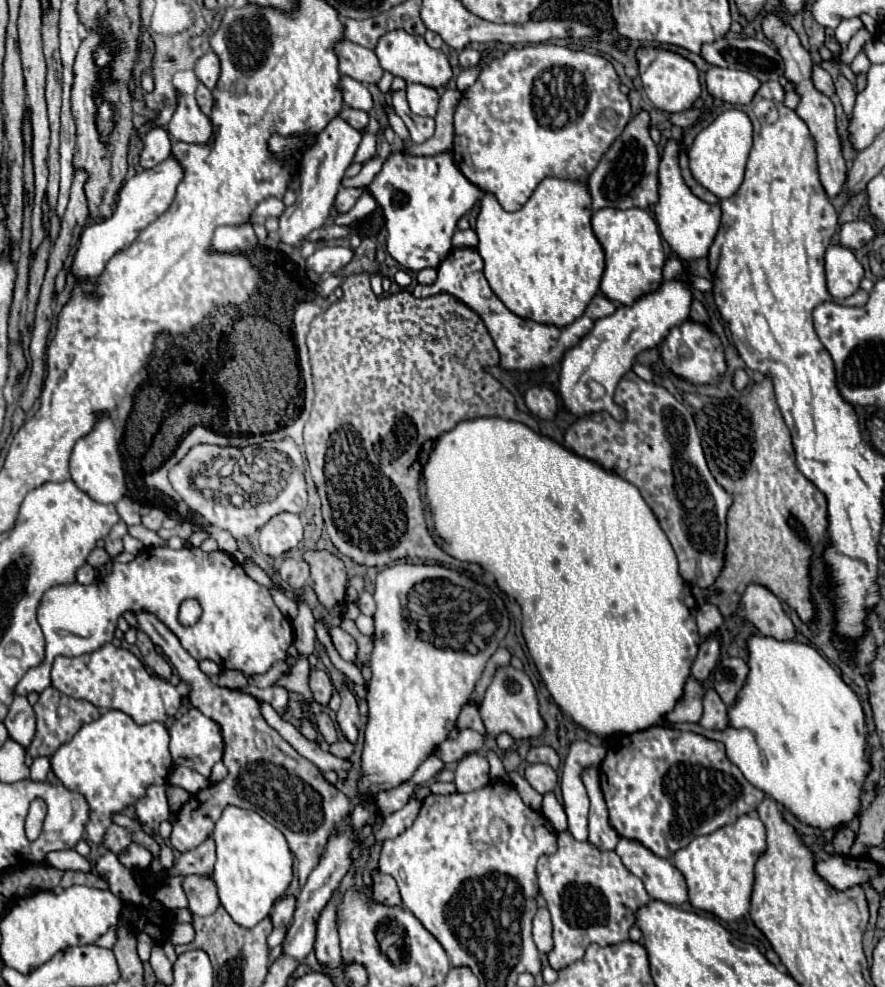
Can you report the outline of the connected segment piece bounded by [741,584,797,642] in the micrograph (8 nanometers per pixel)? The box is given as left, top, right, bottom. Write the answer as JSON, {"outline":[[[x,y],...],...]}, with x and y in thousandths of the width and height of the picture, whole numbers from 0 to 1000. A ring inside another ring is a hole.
{"outline":[[[849,592],[837,608],[842,616],[842,624],[855,634],[862,644],[871,644],[876,648],[898,648],[901,638],[896,630],[887,624],[882,610],[867,596]]]}

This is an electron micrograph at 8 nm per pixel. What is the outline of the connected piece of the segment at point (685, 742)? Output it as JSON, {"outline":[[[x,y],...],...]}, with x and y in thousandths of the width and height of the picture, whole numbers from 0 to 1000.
{"outline":[[[756,736],[693,750],[677,776],[677,790],[693,841],[702,849],[724,853],[745,869],[758,869],[783,849],[803,845],[840,825],[851,825],[864,809],[824,772],[815,752]]]}

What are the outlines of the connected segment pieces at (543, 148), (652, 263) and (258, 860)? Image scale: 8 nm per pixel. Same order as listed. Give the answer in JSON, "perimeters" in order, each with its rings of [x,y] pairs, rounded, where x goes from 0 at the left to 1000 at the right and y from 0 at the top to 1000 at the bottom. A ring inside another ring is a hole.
{"perimeters":[[[[627,45],[593,47],[589,51],[577,49],[568,59],[559,59],[555,65],[546,67],[539,83],[523,95],[521,103],[516,105],[512,162],[530,184],[541,188],[546,195],[557,197],[564,203],[564,207],[568,209],[568,213],[582,215],[598,203],[602,193],[616,180],[636,180],[636,182],[645,182],[645,184],[663,184],[668,172],[677,166],[679,158],[686,154],[686,148],[690,148],[690,144],[702,136],[702,132],[711,124],[711,120],[713,120],[713,107],[708,105],[708,97],[699,91],[697,73],[695,73],[693,65],[688,61],[684,61],[681,57],[672,57],[672,55],[666,55],[666,53],[659,53],[659,51],[645,51],[645,49],[627,47]]],[[[681,211],[670,217],[668,227],[675,243],[684,253],[684,278],[679,284],[679,296],[688,304],[697,308],[713,308],[747,288],[747,272],[751,265],[749,247],[740,223],[729,213]]],[[[256,817],[243,835],[241,851],[245,855],[243,898],[250,918],[272,938],[288,938],[304,928],[308,916],[322,908],[331,892],[331,866],[322,847],[286,821]]]]}

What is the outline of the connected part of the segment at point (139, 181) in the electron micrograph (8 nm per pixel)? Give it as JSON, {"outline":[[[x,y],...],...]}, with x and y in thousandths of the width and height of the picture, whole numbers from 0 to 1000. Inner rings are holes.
{"outline":[[[191,158],[186,164],[175,168],[175,172],[162,172],[159,176],[144,180],[139,190],[134,193],[134,203],[132,203],[132,209],[128,213],[128,219],[121,223],[105,225],[92,237],[89,253],[85,255],[82,272],[80,272],[87,278],[87,282],[89,284],[92,282],[107,284],[116,276],[116,270],[121,267],[121,261],[125,261],[125,257],[144,251],[148,241],[153,241],[153,237],[162,229],[166,229],[166,225],[173,225],[184,215],[191,213],[191,209],[198,201],[198,193],[200,193],[205,182],[207,182],[207,168],[198,158]]]}

